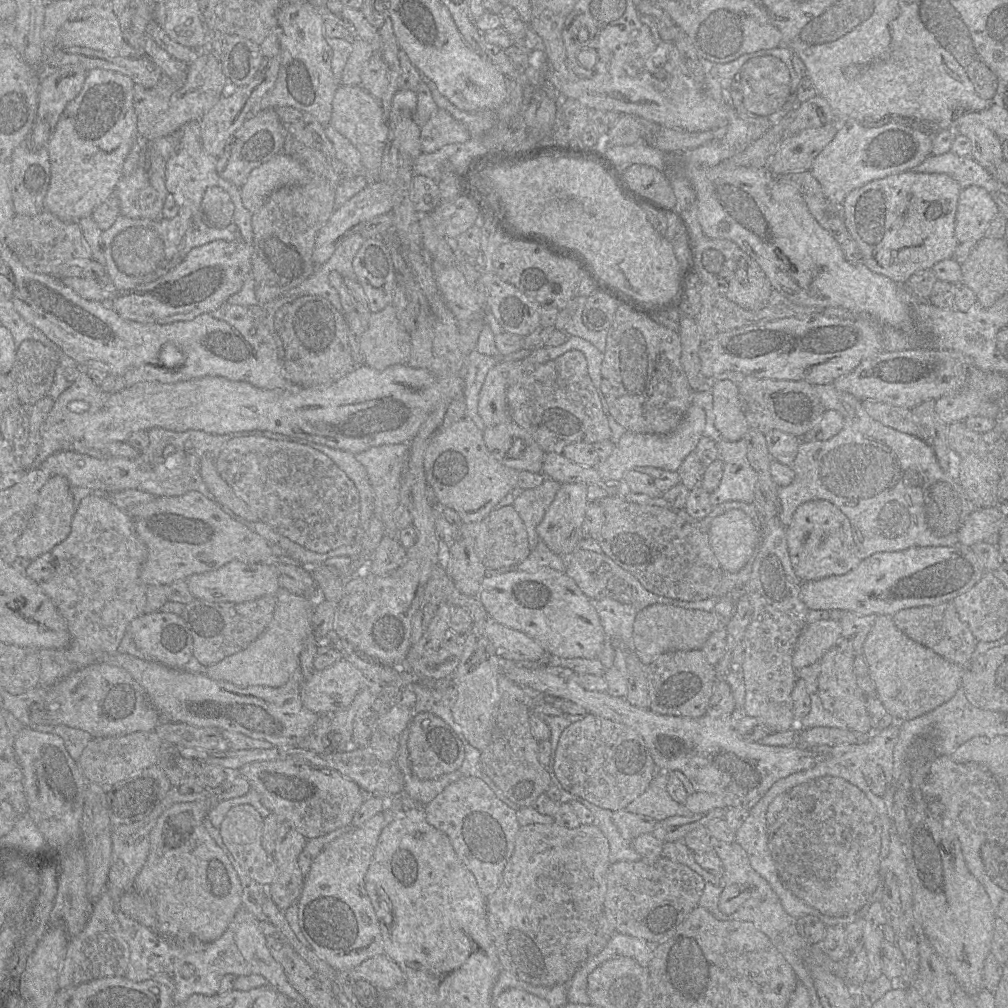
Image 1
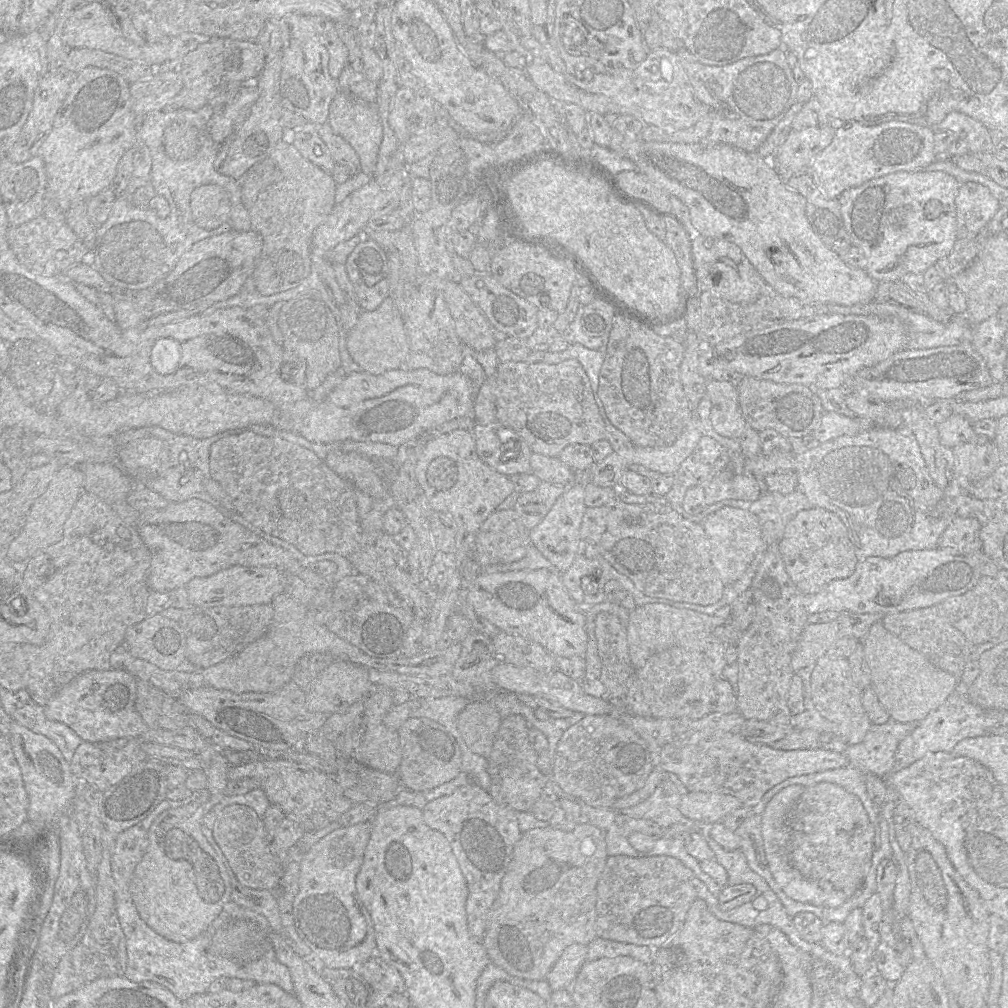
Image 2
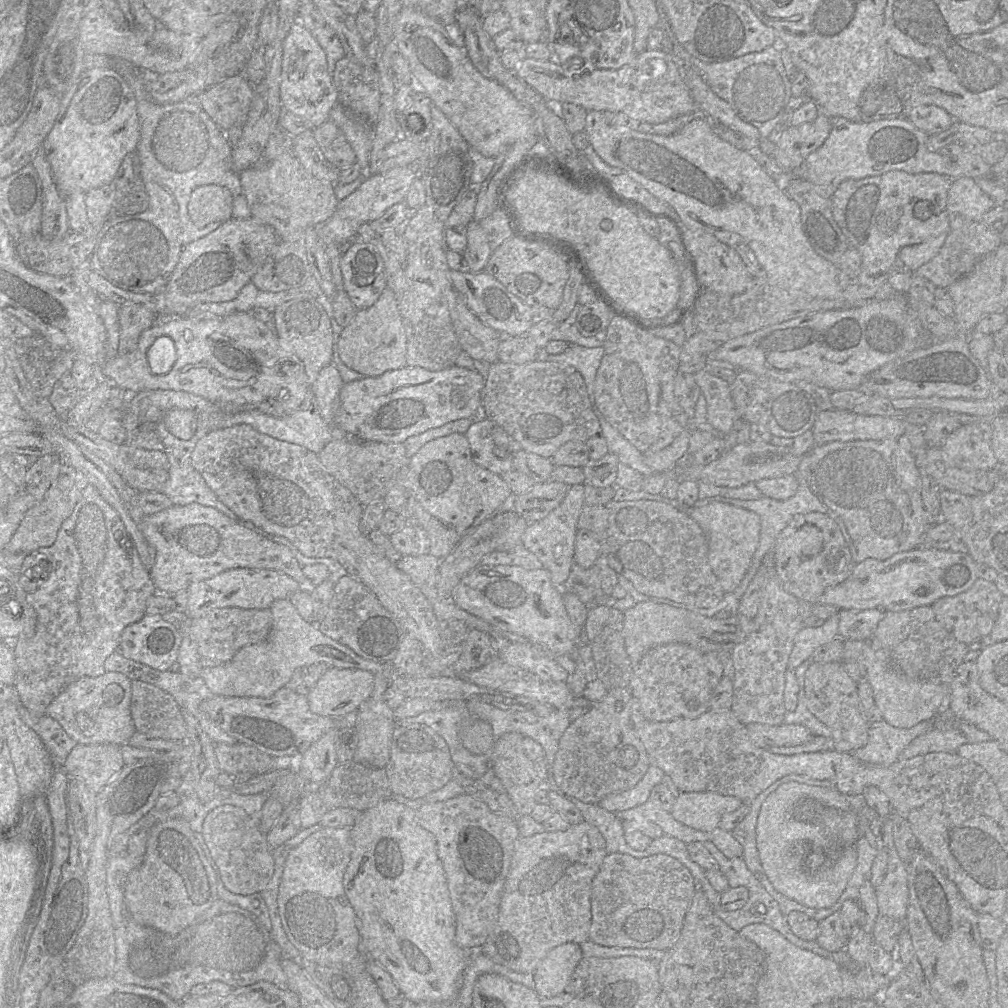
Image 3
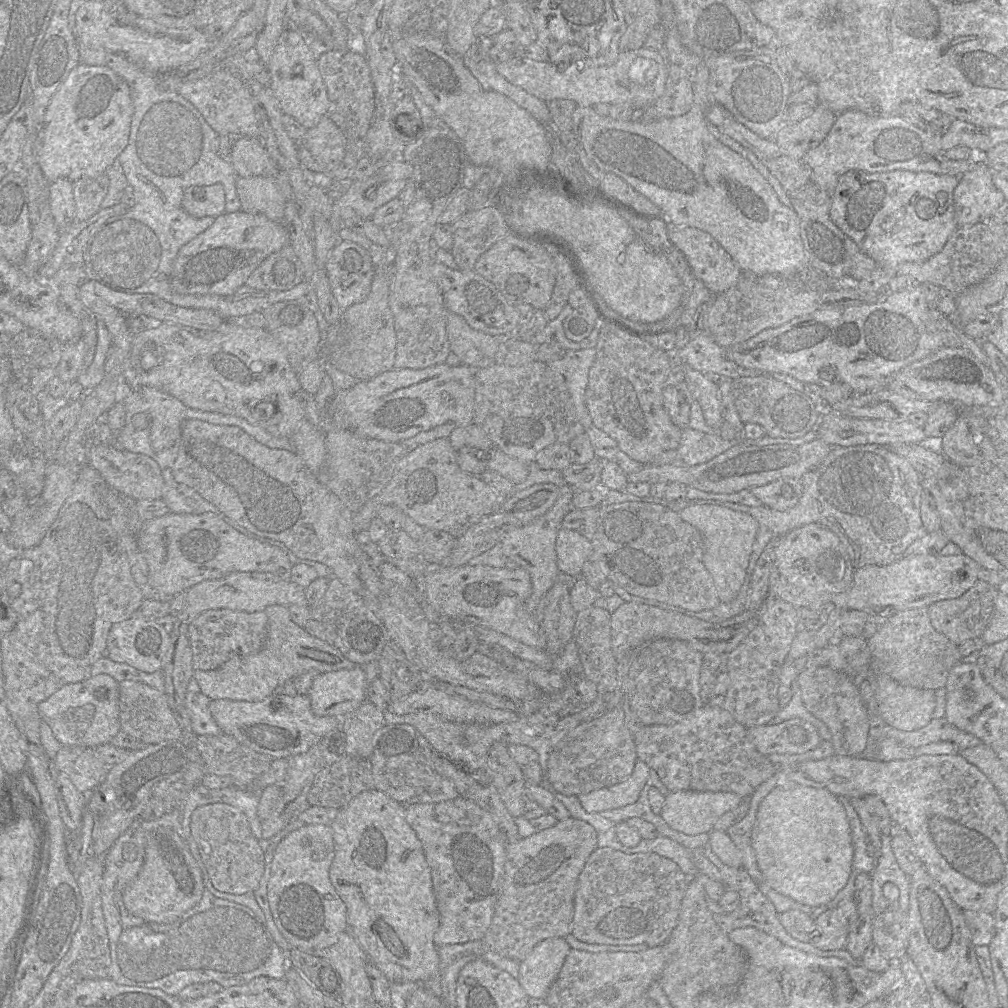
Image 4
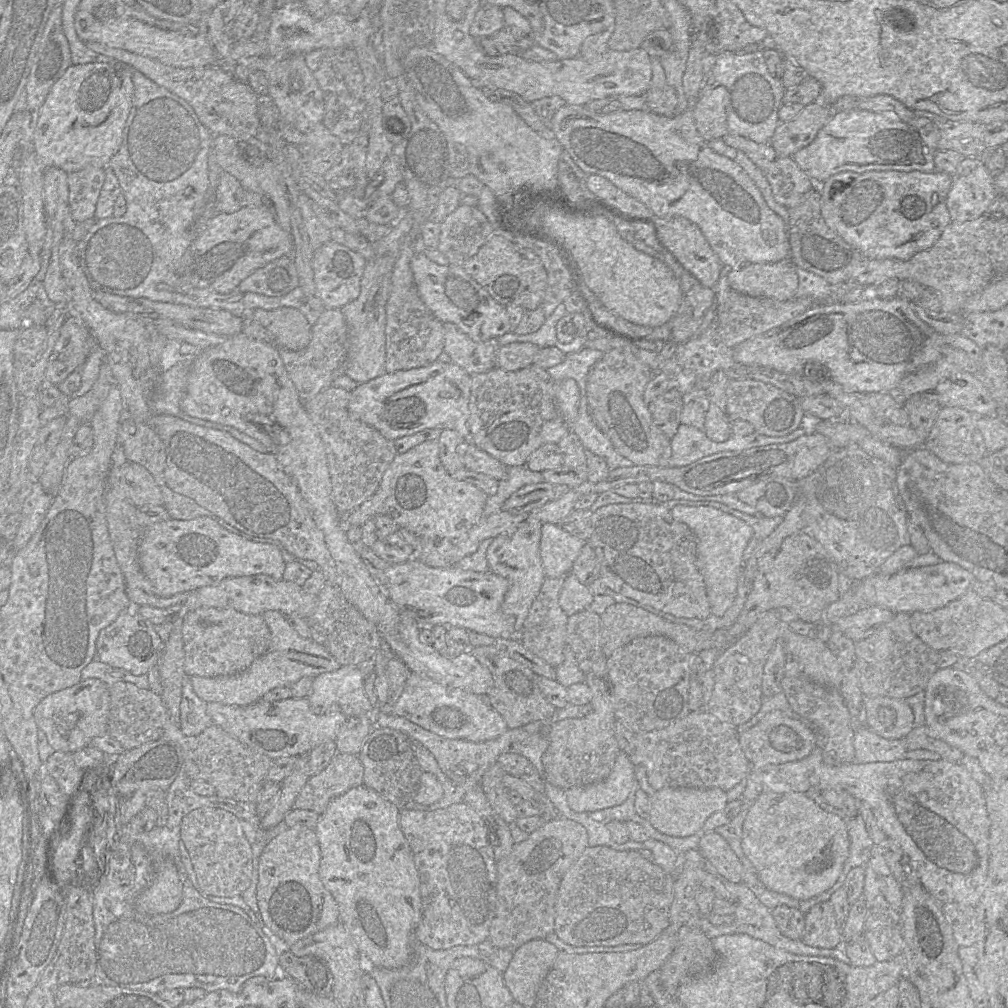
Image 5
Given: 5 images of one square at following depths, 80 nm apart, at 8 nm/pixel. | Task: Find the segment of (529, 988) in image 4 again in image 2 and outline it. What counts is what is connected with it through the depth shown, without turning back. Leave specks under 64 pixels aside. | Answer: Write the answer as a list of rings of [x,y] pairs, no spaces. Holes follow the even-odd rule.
[[[573,943],[566,947],[546,977],[552,991],[566,988],[586,962],[587,946]]]

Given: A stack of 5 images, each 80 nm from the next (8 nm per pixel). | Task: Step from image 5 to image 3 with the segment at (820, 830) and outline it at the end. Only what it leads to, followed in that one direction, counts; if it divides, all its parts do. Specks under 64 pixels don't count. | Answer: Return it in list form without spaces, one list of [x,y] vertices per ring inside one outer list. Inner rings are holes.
[[[792,781],[780,785],[761,805],[756,826],[756,843],[762,867],[773,887],[779,893],[801,905],[817,909],[829,908],[838,901],[846,889],[848,881],[856,868],[857,853],[854,846],[849,846],[844,848],[830,863],[821,869],[809,870],[805,867],[802,856],[798,850],[804,848],[805,845],[807,845],[807,847],[814,847],[812,841],[818,839],[818,829],[814,824],[796,819],[794,816],[795,807],[804,799],[814,799],[824,806],[852,812],[856,814],[857,817],[863,806],[866,804],[861,794],[854,797],[854,795],[842,794],[832,788],[813,786]]]

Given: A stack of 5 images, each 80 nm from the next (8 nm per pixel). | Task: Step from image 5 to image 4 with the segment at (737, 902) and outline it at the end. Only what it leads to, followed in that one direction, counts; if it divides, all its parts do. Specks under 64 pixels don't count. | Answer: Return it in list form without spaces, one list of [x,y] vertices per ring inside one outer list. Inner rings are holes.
[[[706,844],[703,849],[707,858],[720,870],[721,881],[726,891],[736,891],[740,896],[740,904],[734,911],[730,913],[713,913],[714,920],[722,931],[729,933],[739,928],[754,927],[777,938],[784,945],[796,950],[820,957],[837,957],[851,965],[859,965],[859,961],[852,957],[846,947],[840,950],[825,951],[814,947],[810,942],[801,942],[793,938],[781,924],[779,920],[779,913],[773,903],[759,890],[757,884],[752,880],[748,872],[743,867],[730,867],[725,865],[717,857],[717,855],[714,854],[708,844]]]

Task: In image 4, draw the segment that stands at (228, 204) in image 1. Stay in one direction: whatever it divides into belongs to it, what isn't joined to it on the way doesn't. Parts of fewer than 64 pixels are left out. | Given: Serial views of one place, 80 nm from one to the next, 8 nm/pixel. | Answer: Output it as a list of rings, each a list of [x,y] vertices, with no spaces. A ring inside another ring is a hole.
[[[221,184],[189,187],[183,196],[182,207],[194,218],[217,217],[225,213],[225,191]]]

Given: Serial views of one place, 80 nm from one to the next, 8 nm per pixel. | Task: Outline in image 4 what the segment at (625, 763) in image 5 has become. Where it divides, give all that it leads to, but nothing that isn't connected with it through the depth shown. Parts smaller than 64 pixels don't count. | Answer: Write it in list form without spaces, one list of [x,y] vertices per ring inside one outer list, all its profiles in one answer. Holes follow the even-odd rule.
[[[638,760],[632,774],[625,781],[580,795],[579,802],[587,812],[600,813],[624,807],[637,801],[649,776],[649,766]]]

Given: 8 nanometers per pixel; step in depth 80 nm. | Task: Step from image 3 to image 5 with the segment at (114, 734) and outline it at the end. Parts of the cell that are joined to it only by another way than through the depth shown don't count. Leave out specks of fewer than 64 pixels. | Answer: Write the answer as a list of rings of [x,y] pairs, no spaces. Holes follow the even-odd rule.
[[[96,678],[81,679],[79,683],[45,697],[35,707],[33,715],[38,729],[46,734],[55,751],[73,753],[88,746],[94,737],[106,734],[109,703],[108,685]]]

